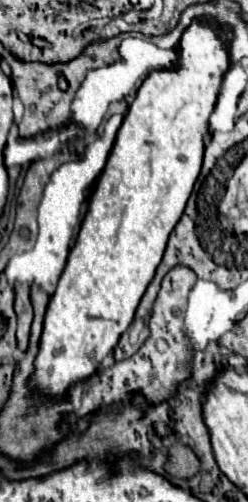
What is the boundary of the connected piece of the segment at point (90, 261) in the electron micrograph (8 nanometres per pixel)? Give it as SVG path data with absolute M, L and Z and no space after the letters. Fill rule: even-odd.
M193 21L183 33L177 69L153 71L139 87L137 97L117 133L115 147L91 195L87 215L69 253L57 289L51 295L39 339L39 351L35 357L35 371L29 379L29 391L33 395L59 397L69 393L77 383L93 377L103 359L115 349L119 337L131 325L135 309L147 285L151 283L157 265L161 263L169 233L177 225L177 219L181 219L185 203L193 191L201 169L205 137L209 135L207 119L215 109L227 69L229 57L225 43L213 29L213 23Z

